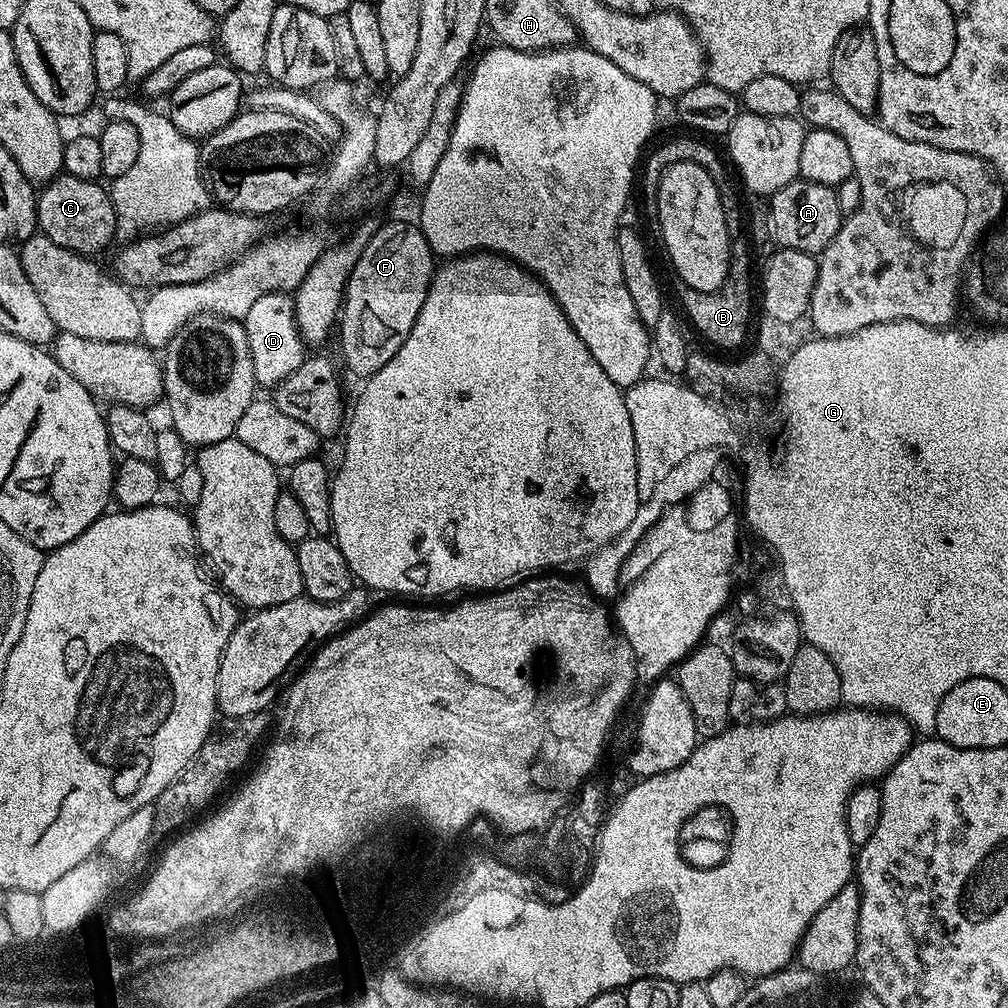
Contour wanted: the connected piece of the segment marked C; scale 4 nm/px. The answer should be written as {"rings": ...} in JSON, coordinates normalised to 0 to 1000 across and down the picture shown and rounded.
{"rings":[[[61,173],[38,194],[36,214],[38,226],[43,233],[70,250],[81,254],[94,255],[115,234],[115,214],[117,208],[111,203],[111,195],[106,186],[94,179],[82,179]]]}

